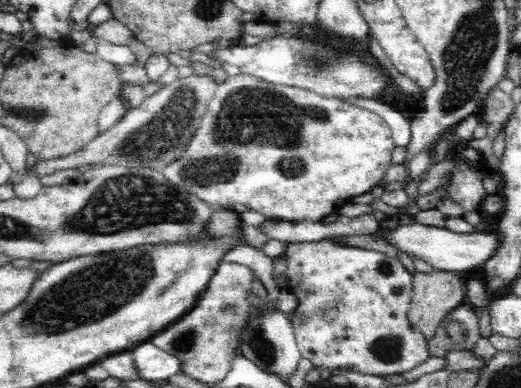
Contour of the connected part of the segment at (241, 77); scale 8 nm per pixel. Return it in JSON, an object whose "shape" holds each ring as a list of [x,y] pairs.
{"shape":[[[243,73],[230,75],[224,83],[221,83],[215,89],[214,97],[211,99],[205,114],[202,117],[201,124],[194,134],[192,141],[186,151],[175,163],[164,166],[163,175],[174,185],[179,185],[186,189],[192,196],[200,198],[208,206],[213,203],[221,207],[232,204],[240,204],[246,208],[264,215],[266,220],[289,221],[289,223],[302,223],[303,221],[320,222],[323,217],[329,214],[338,213],[339,209],[354,197],[363,195],[377,187],[384,178],[388,167],[391,166],[392,150],[395,145],[391,136],[391,129],[388,124],[378,114],[372,110],[361,108],[342,101],[340,98],[322,97],[317,93],[290,87],[287,85],[274,85],[262,81],[252,75]]]}

